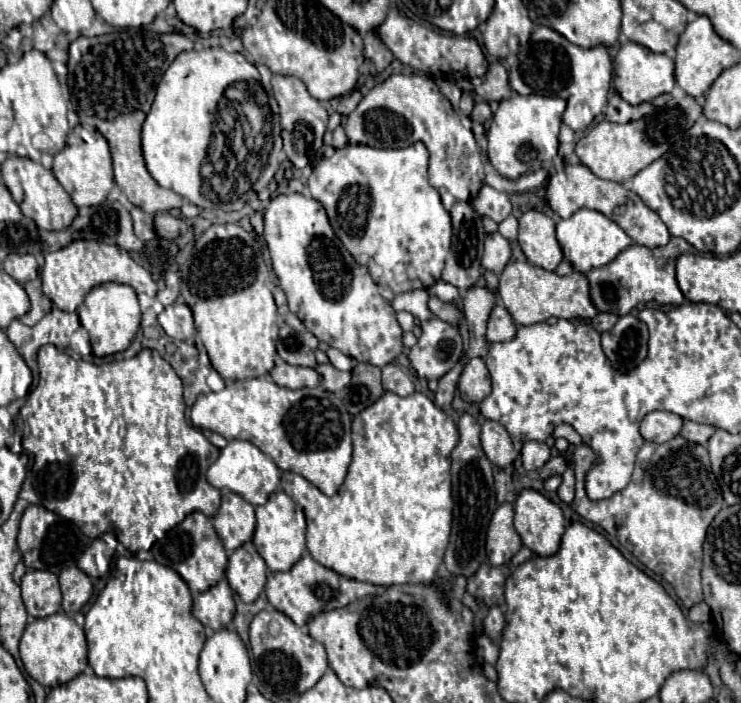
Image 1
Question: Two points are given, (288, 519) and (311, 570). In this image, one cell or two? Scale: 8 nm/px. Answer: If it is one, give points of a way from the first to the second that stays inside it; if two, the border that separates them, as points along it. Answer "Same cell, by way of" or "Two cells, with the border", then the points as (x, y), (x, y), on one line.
Two cells, with the border (269, 571), (288, 572), (296, 562), (300, 561), (300, 558), (307, 551)

